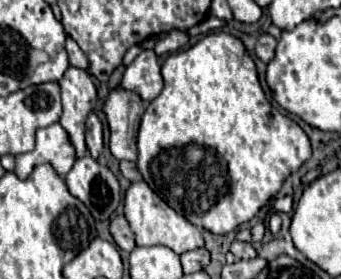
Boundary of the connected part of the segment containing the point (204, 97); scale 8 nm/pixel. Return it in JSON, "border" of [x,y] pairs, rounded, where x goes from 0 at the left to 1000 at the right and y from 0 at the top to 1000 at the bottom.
{"border":[[[619,115],[548,179],[501,194],[472,244],[484,315],[437,366],[402,487],[402,595],[419,645],[519,767],[619,839],[666,839],[730,796],[806,695],[836,638],[912,559],[900,480],[871,437],[801,387],[760,301],[754,244],[701,136]]]}

